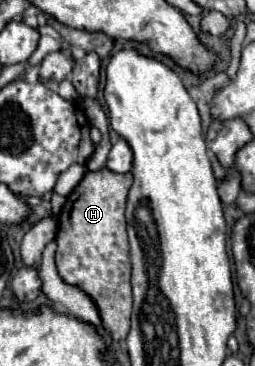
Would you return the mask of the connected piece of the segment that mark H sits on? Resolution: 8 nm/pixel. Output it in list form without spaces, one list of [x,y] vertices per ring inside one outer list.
[[[107,168],[87,172],[59,214],[55,264],[59,276],[81,288],[99,308],[103,330],[113,340],[125,340],[131,316],[131,264],[125,230],[125,202],[131,188],[131,172],[115,174]]]

